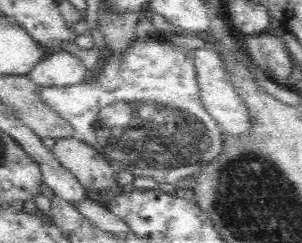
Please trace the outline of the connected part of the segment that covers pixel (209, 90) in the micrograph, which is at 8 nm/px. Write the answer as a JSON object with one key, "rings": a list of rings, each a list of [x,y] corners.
{"rings":[[[200,47],[191,49],[191,55],[193,55],[198,87],[201,91],[202,107],[212,115],[222,132],[232,134],[236,138],[246,135],[249,132],[250,125],[252,125],[252,120],[250,120],[246,104],[232,85],[222,58],[210,48]]]}

